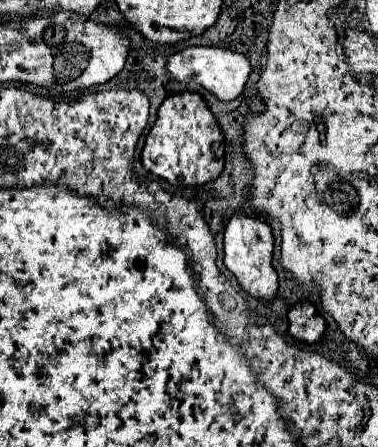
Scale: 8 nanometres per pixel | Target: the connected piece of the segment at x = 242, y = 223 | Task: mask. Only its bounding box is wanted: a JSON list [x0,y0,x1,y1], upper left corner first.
[225,213,277,301]

